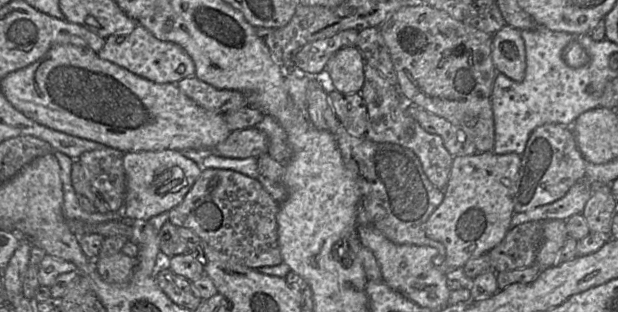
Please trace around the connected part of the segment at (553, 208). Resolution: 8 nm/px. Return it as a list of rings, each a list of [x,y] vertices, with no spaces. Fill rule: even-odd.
[[[583,178],[574,184],[562,198],[526,212],[514,213],[510,228],[529,221],[546,221],[549,219],[566,221],[569,217],[583,212],[592,193],[590,181]]]

